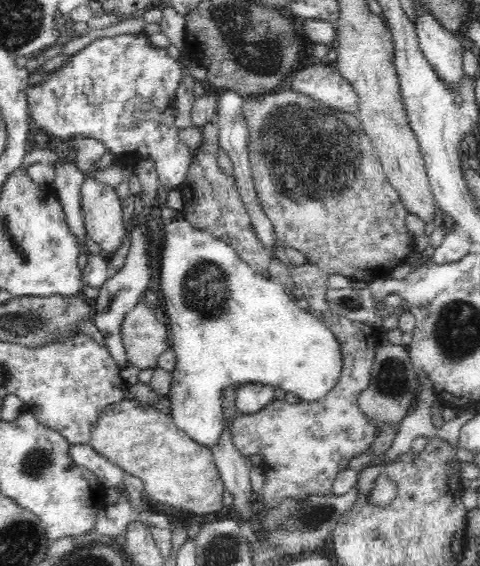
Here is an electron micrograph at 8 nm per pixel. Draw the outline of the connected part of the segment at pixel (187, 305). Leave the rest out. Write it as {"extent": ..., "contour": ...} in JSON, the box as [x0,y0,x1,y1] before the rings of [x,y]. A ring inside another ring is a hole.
{"extent":[156,213,342,448],"contour":[[[183,213],[165,226],[160,249],[161,257],[156,255],[159,290],[171,328],[171,348],[177,360],[167,396],[171,403],[170,415],[183,433],[208,448],[219,442],[225,415],[220,398],[227,387],[246,383],[279,387],[289,395],[295,394],[302,404],[315,402],[333,391],[342,378],[342,346],[321,320],[295,306],[283,284],[273,282],[269,276],[263,278],[255,274],[240,260],[234,248],[207,231],[193,228]]]}

